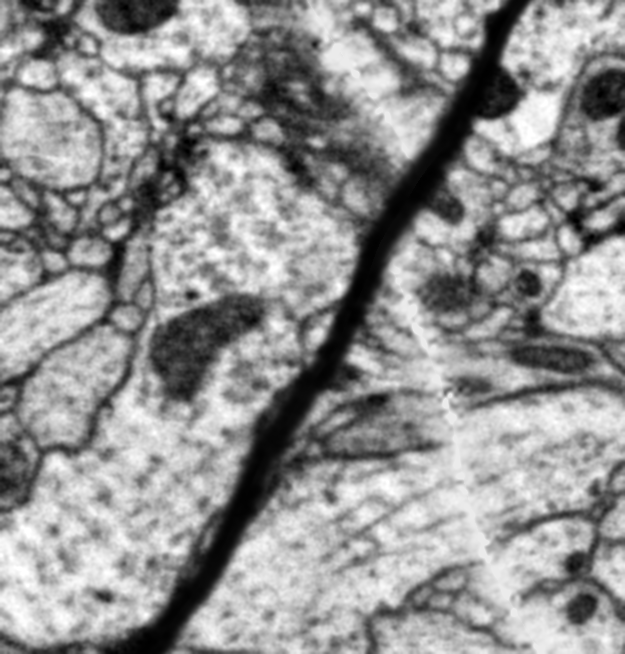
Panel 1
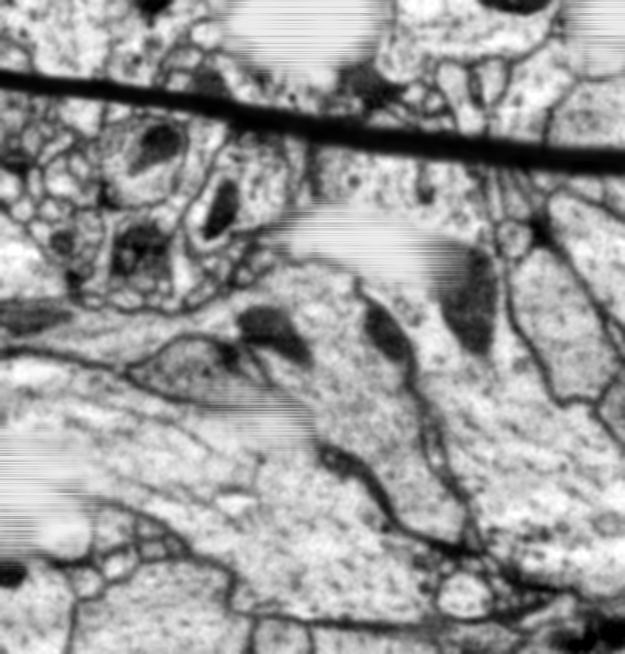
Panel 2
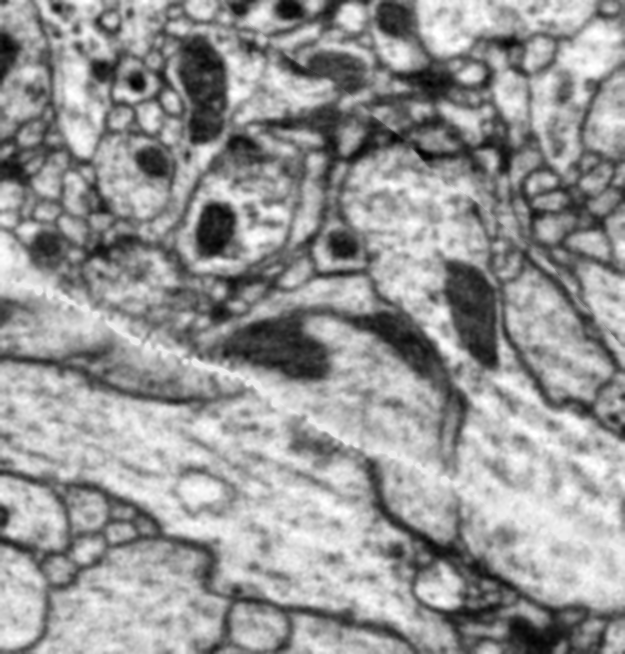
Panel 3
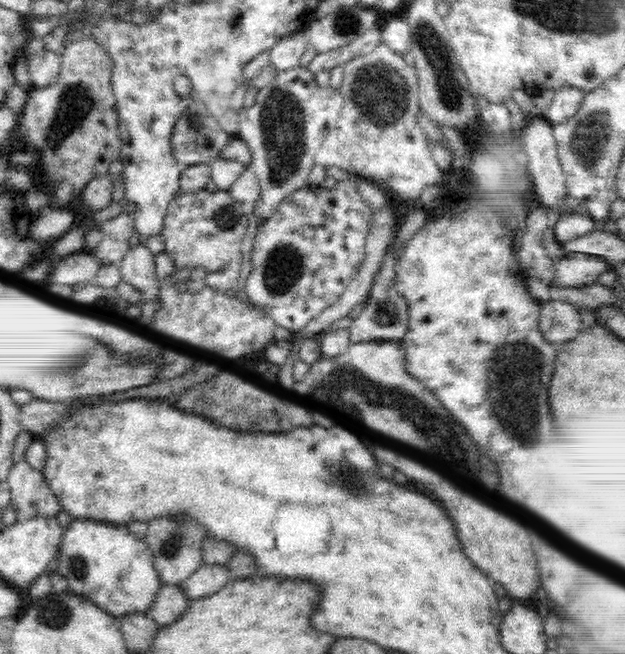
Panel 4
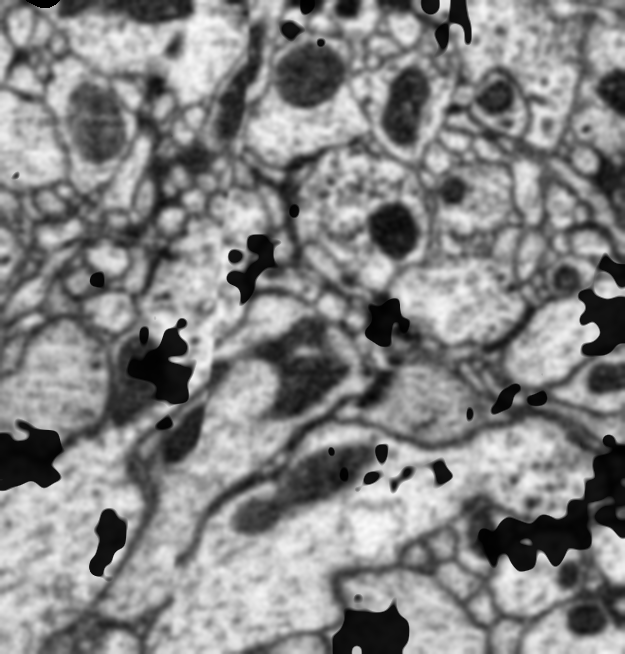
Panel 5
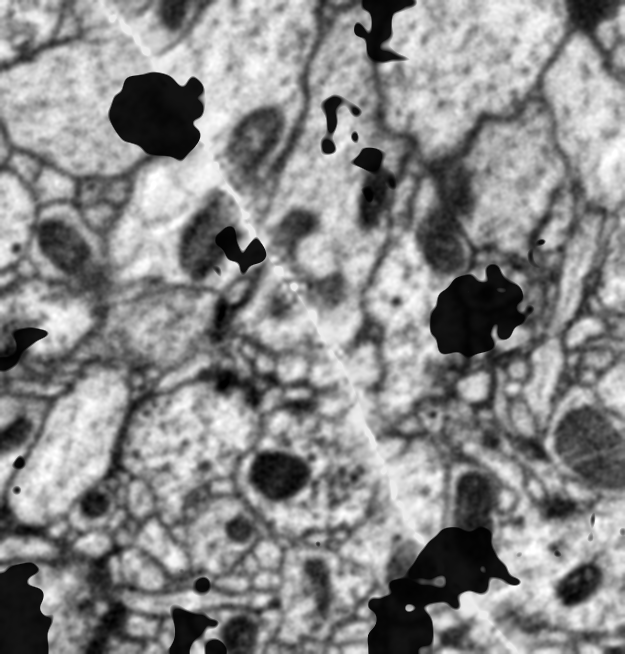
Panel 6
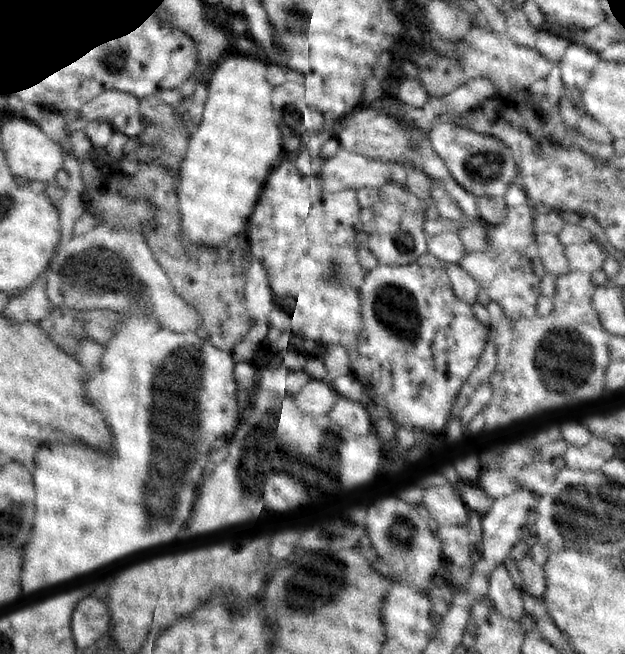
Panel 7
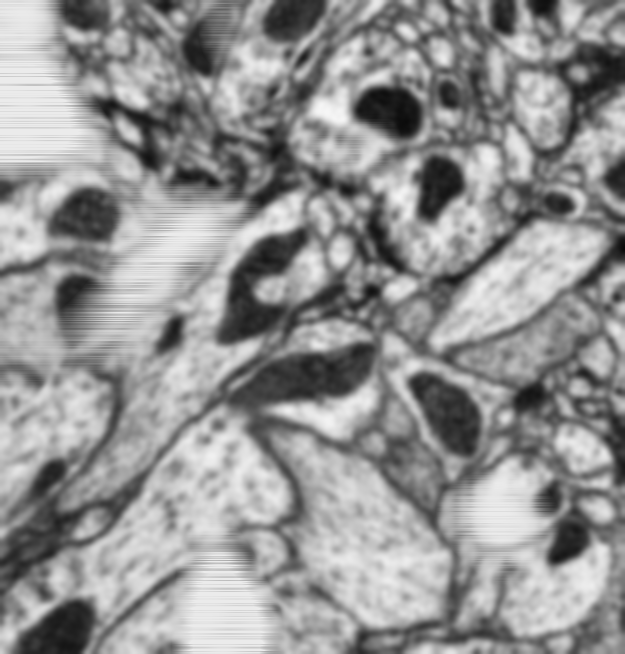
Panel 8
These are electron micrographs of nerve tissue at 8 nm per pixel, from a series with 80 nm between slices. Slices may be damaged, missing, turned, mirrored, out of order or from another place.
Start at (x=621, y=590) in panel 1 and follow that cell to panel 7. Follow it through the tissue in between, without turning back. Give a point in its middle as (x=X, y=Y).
(x=29, y=155)

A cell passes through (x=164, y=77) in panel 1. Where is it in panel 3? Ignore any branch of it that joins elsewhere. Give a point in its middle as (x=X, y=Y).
(x=537, y=51)

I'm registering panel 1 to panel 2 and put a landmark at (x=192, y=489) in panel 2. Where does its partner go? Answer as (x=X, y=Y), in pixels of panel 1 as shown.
(x=402, y=533)

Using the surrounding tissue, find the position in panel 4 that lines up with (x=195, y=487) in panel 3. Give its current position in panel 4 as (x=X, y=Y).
(x=296, y=526)

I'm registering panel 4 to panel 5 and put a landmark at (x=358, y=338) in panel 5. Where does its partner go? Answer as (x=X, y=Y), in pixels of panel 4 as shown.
(x=304, y=374)

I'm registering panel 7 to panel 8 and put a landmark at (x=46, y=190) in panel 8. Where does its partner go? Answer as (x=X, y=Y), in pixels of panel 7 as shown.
(x=428, y=579)

